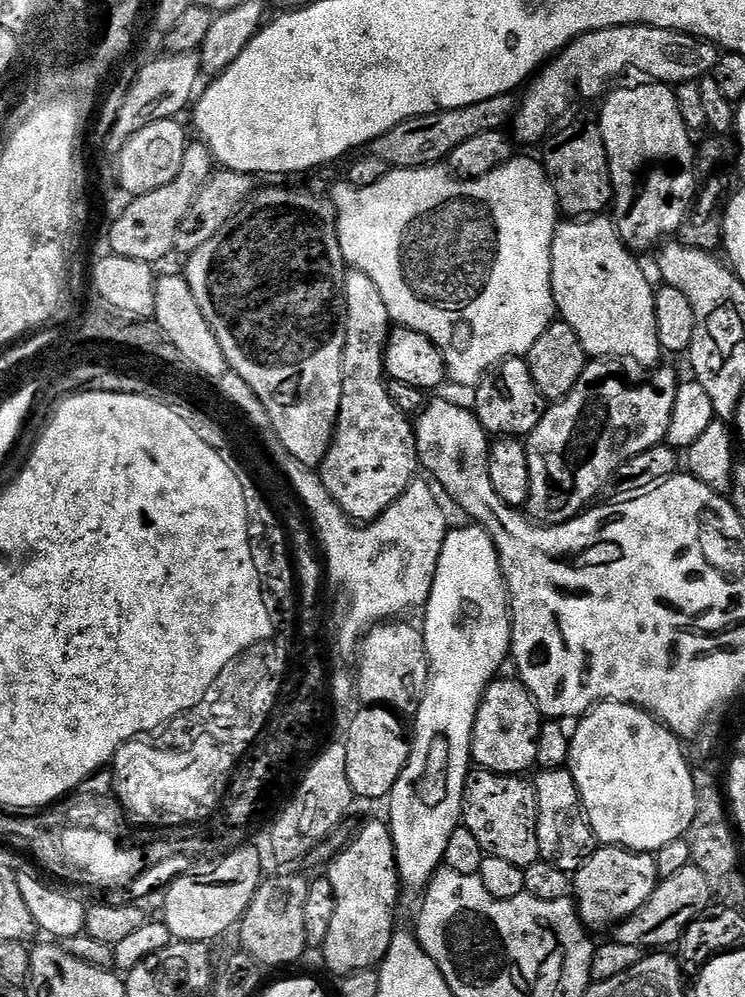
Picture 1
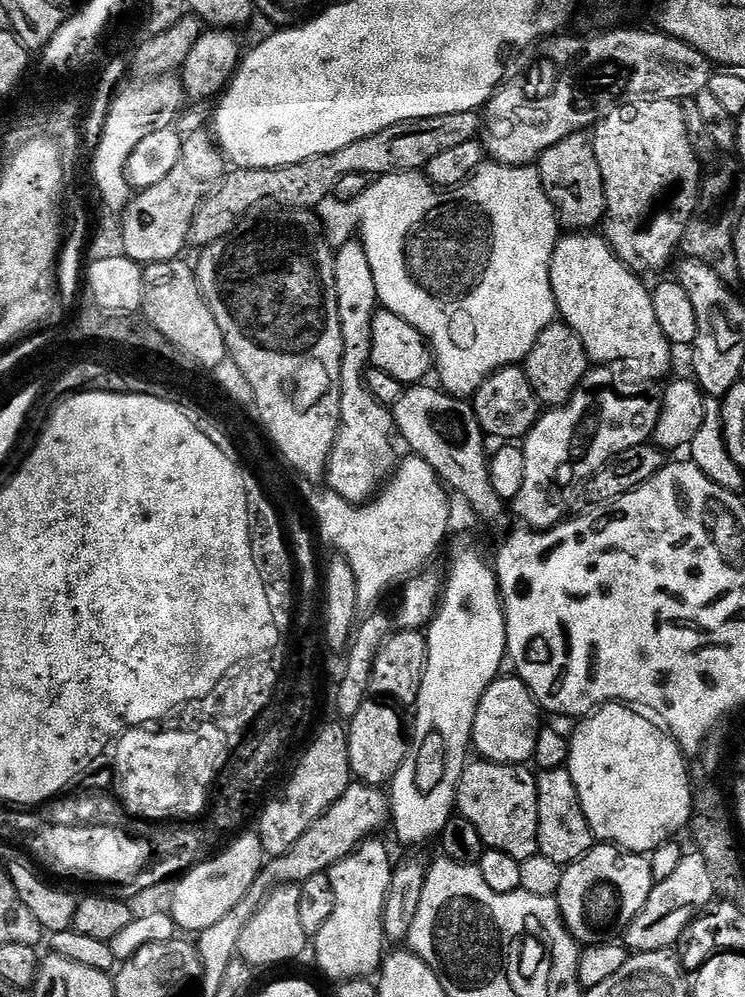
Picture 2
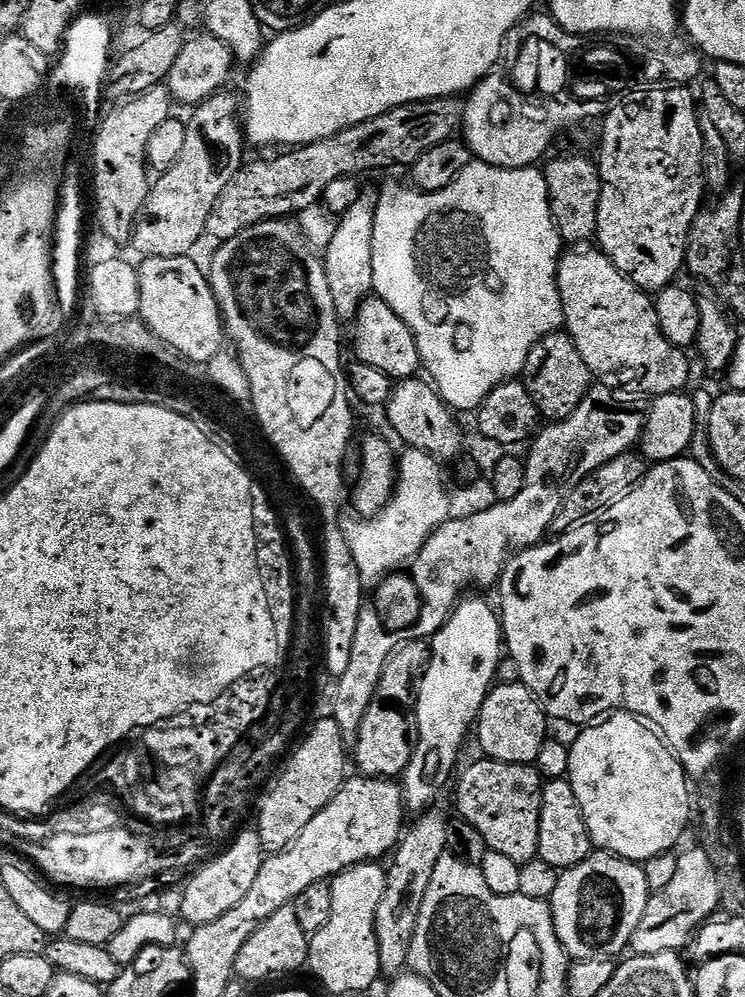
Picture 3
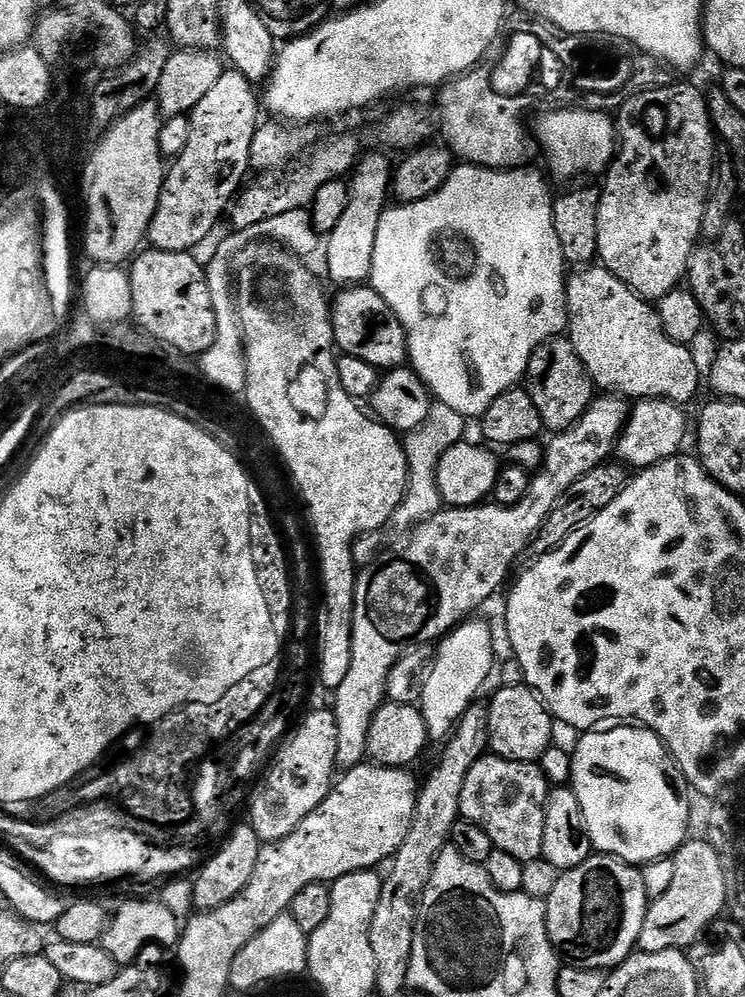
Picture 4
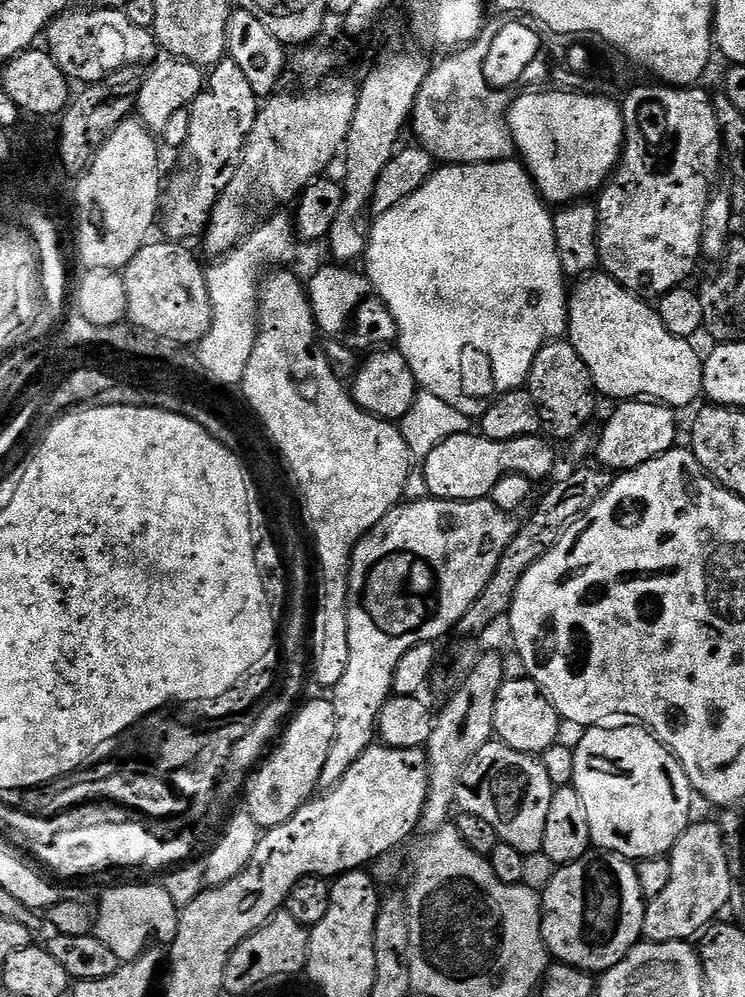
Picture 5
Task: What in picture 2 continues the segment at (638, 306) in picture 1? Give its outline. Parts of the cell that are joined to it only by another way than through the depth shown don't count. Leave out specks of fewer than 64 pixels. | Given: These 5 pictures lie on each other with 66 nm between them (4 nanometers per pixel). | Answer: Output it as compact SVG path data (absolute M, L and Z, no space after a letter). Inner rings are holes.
M564 234L556 242L550 266L550 282L556 299L556 311L559 319L569 324L574 334L578 334L578 338L582 338L582 346L589 361L600 366L616 366L619 360L629 360L644 371L645 381L660 382L656 380L662 379L672 368L674 348L658 326L649 285L644 285L640 280L643 279L617 258L616 252L603 235Z

